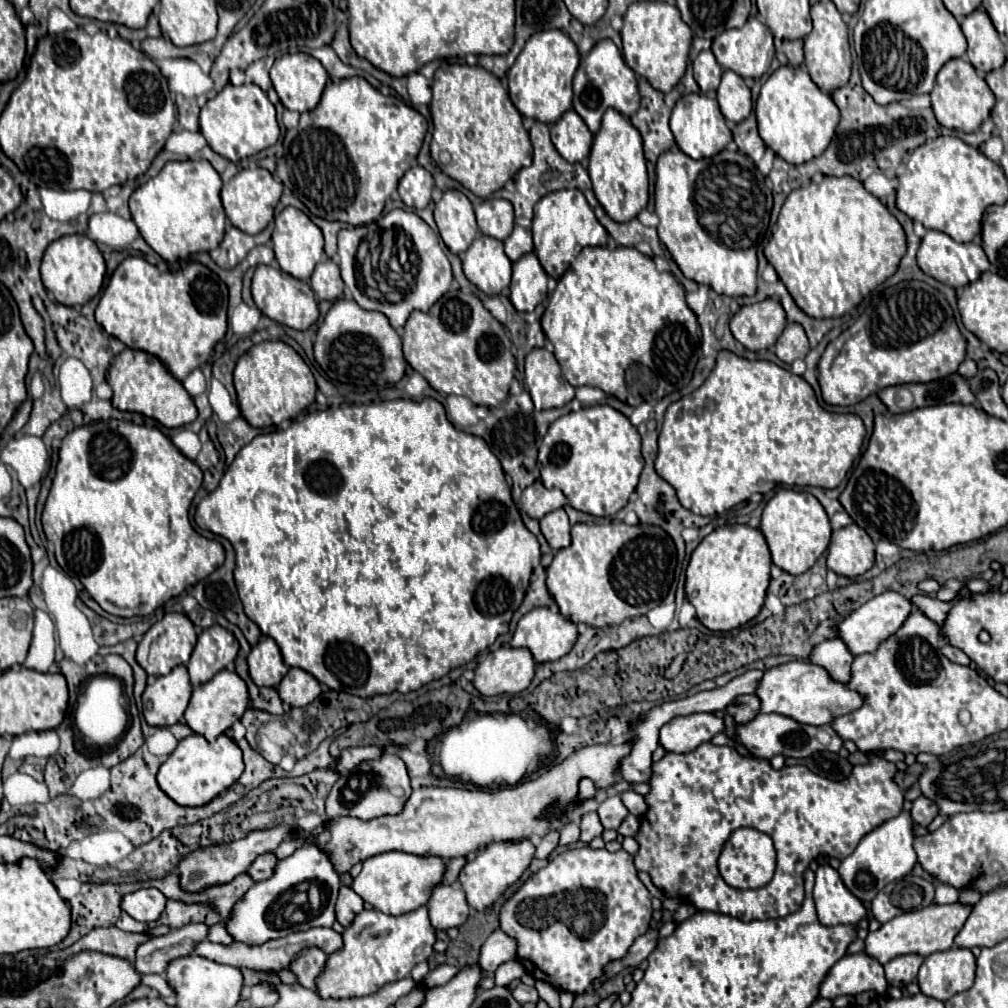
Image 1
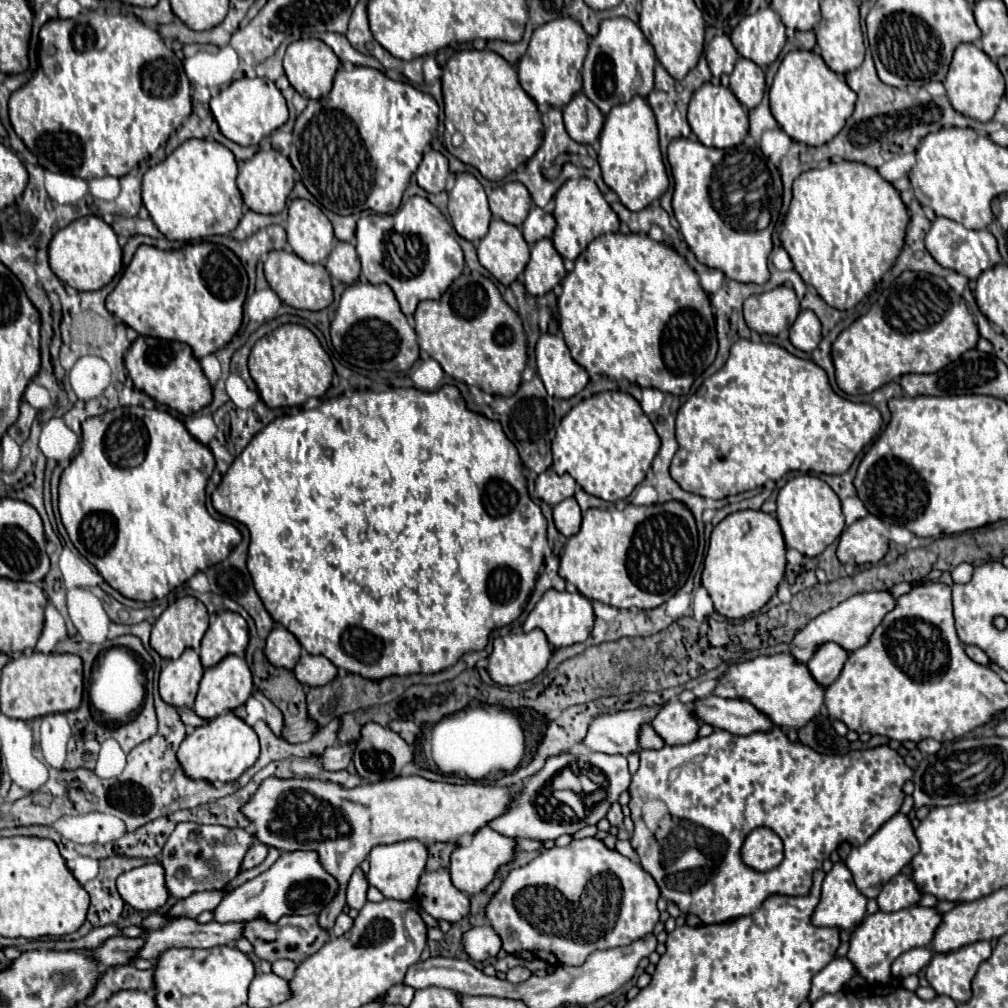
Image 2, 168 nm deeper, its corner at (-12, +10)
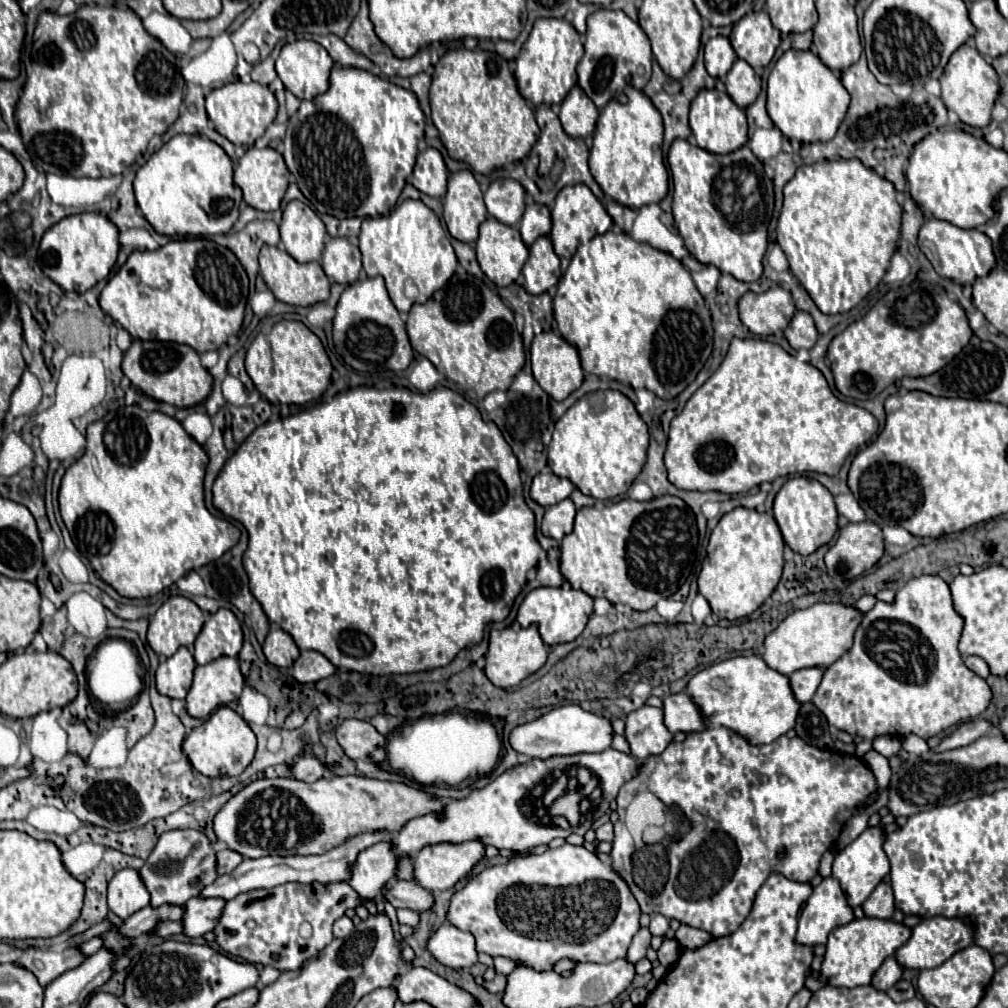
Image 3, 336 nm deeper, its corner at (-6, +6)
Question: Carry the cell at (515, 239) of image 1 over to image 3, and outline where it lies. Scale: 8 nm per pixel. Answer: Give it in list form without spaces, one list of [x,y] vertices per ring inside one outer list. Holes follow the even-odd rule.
[[[536,203],[526,207],[526,213],[518,223],[518,231],[526,245],[532,245],[538,237],[548,235],[550,227],[552,227],[550,209],[546,205],[536,205]]]

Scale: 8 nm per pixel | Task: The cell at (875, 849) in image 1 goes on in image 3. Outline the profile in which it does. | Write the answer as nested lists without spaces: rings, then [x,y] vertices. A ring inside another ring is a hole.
[[[878,823],[876,827],[868,827],[856,841],[844,847],[834,859],[832,877],[840,881],[850,907],[862,905],[868,899],[868,895],[874,891],[874,887],[890,873],[890,861],[882,849],[882,841],[886,841],[886,833],[884,833],[882,823]]]

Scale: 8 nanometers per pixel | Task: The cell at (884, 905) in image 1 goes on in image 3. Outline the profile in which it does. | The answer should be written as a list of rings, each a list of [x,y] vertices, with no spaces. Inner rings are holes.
[[[880,883],[870,897],[862,905],[866,917],[878,917],[878,919],[890,919],[894,913],[894,893],[890,889],[890,883]]]

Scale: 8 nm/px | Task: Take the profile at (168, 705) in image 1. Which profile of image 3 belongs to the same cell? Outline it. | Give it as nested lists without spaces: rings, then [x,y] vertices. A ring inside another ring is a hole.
[[[180,647],[172,657],[162,659],[156,669],[156,689],[170,699],[186,699],[192,685],[196,661],[186,647]]]

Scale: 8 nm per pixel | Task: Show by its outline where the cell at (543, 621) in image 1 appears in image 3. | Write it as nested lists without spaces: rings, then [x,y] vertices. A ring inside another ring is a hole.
[[[564,585],[558,589],[540,587],[540,589],[530,591],[518,609],[516,620],[522,629],[536,625],[542,641],[554,647],[560,643],[572,643],[578,635],[582,635],[590,615],[592,615],[592,599],[586,593]]]

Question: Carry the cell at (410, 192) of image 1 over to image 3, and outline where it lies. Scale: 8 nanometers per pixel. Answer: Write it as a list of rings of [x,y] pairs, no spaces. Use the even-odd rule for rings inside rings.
[[[428,147],[422,153],[418,153],[418,161],[412,173],[412,185],[418,191],[440,199],[446,193],[446,179],[448,179],[448,169],[444,165],[440,151]]]

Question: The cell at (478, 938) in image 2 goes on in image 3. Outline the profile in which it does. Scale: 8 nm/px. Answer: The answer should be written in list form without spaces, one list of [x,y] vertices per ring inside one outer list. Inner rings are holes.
[[[450,923],[442,925],[428,941],[430,953],[448,967],[468,969],[478,963],[476,941],[472,933],[466,933]]]

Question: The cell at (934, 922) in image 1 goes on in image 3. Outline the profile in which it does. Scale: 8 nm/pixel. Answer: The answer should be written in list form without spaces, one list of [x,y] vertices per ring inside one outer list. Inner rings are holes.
[[[862,917],[854,919],[838,929],[834,929],[826,943],[826,955],[822,963],[822,979],[826,979],[832,987],[864,987],[872,985],[872,977],[878,971],[878,965],[890,955],[896,953],[908,939],[912,929],[904,923],[896,923],[892,919],[874,919]]]

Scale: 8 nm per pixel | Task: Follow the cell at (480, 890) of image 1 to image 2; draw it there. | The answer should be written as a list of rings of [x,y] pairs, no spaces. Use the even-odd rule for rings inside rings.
[[[482,827],[466,845],[460,845],[452,851],[448,865],[452,885],[468,895],[480,893],[492,881],[498,867],[508,863],[512,857],[514,857],[514,841],[508,841],[508,837],[500,837],[500,833],[492,833],[492,829]]]

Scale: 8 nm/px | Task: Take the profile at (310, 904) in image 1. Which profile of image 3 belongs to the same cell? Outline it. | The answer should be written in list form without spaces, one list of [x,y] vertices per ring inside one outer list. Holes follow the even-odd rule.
[[[192,897],[184,905],[186,905],[186,913],[182,919],[184,933],[188,937],[202,937],[214,931],[214,925],[218,925],[218,913],[222,913],[222,905],[226,905],[226,901]]]

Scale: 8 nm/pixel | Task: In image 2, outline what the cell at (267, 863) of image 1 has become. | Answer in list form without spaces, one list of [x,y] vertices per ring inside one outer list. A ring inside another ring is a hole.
[[[256,843],[250,845],[250,849],[246,851],[246,855],[244,855],[244,859],[242,859],[240,869],[246,871],[246,869],[252,869],[252,867],[260,865],[260,863],[266,859],[266,855],[268,855],[268,847],[266,847],[266,845],[256,845]]]

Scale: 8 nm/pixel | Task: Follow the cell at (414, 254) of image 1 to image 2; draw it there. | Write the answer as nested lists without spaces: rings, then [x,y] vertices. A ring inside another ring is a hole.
[[[410,197],[396,215],[372,213],[362,217],[356,231],[356,251],[366,279],[374,285],[388,283],[406,317],[416,311],[420,301],[440,299],[444,289],[448,289],[464,269],[464,255],[458,241],[452,237],[452,225],[440,209],[424,197]],[[396,233],[400,239],[392,243],[392,235]]]

